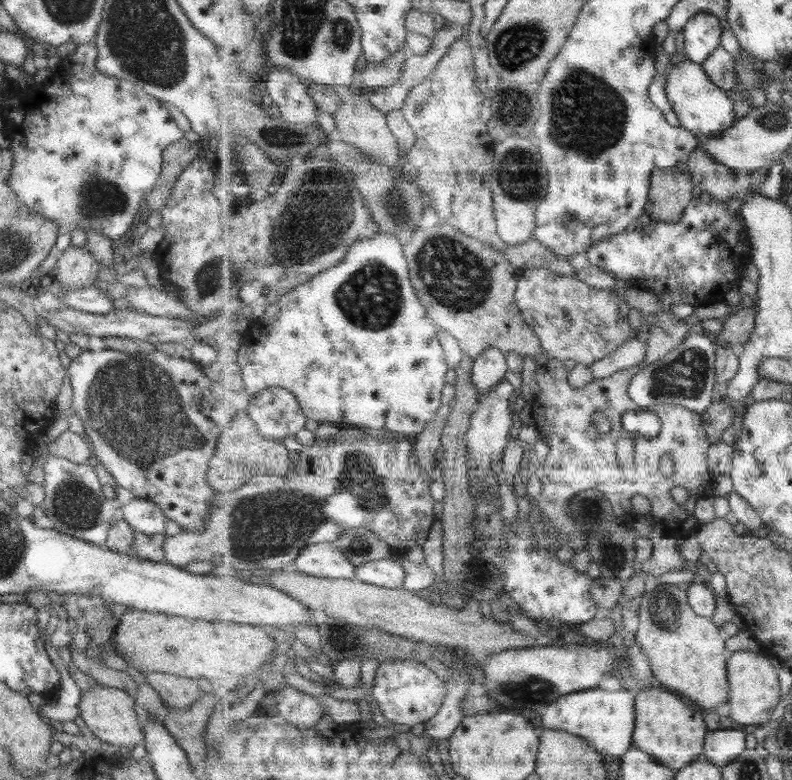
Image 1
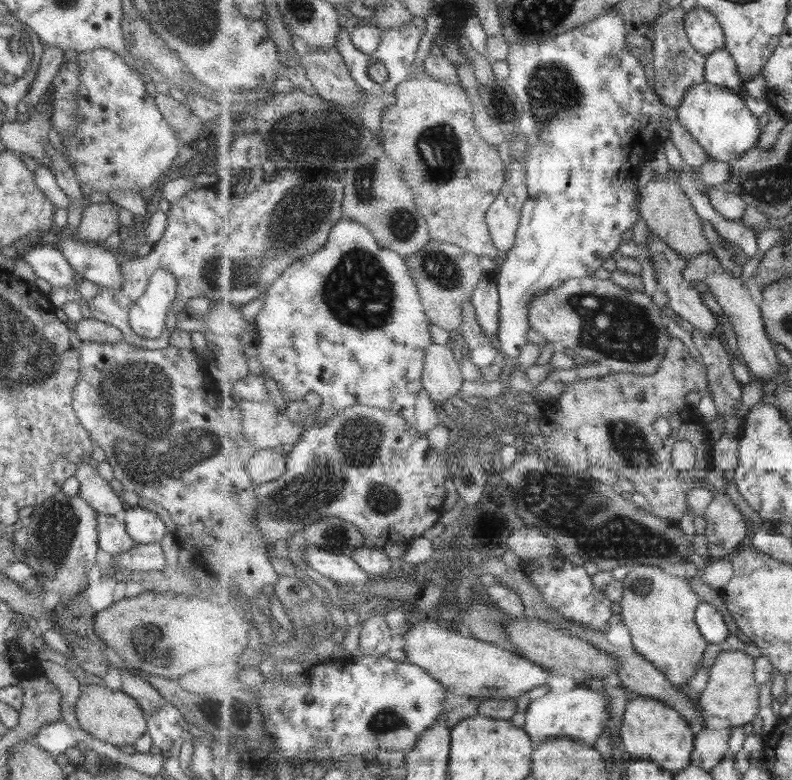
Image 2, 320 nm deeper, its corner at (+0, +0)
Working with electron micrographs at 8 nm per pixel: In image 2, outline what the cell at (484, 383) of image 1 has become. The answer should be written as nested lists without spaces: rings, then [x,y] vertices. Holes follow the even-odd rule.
[[[486,276],[475,287],[470,300],[476,308],[477,320],[485,330],[487,338],[499,336],[500,330],[500,292],[493,276]]]

